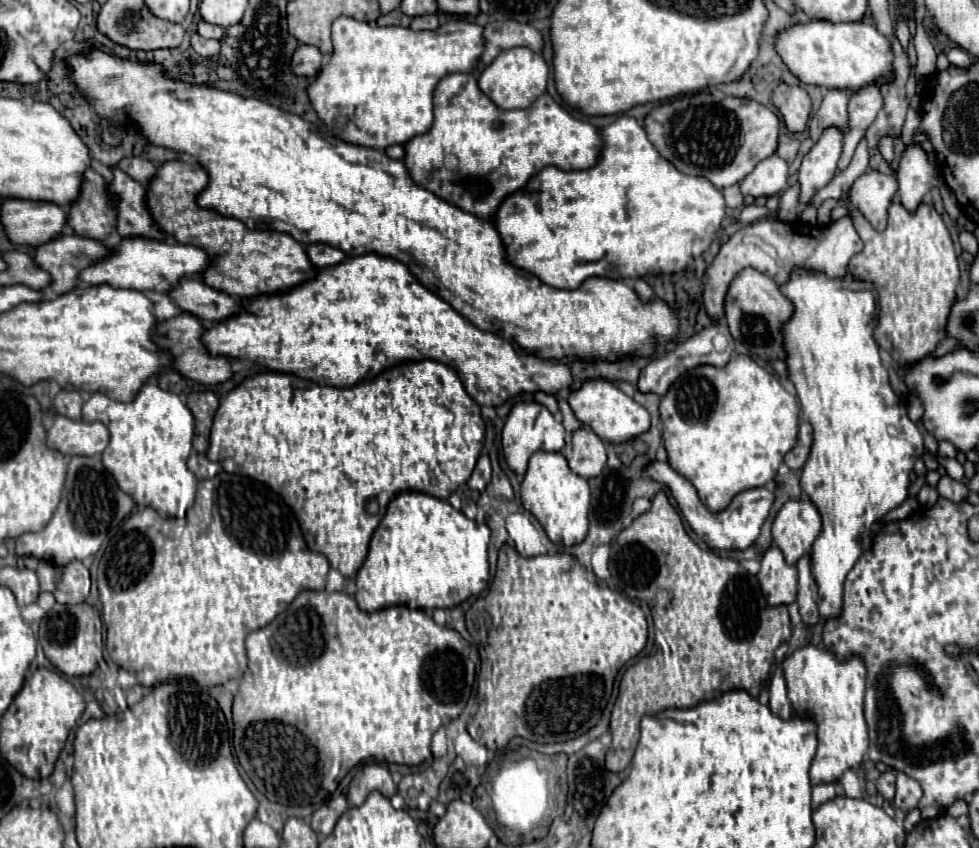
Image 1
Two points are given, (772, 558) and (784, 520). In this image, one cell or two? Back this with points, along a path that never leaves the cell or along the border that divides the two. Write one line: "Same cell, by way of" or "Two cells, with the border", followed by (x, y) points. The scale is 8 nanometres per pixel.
Two cells, with the border (773, 543), (777, 544), (777, 547), (781, 549), (785, 561), (789, 565), (796, 565)

